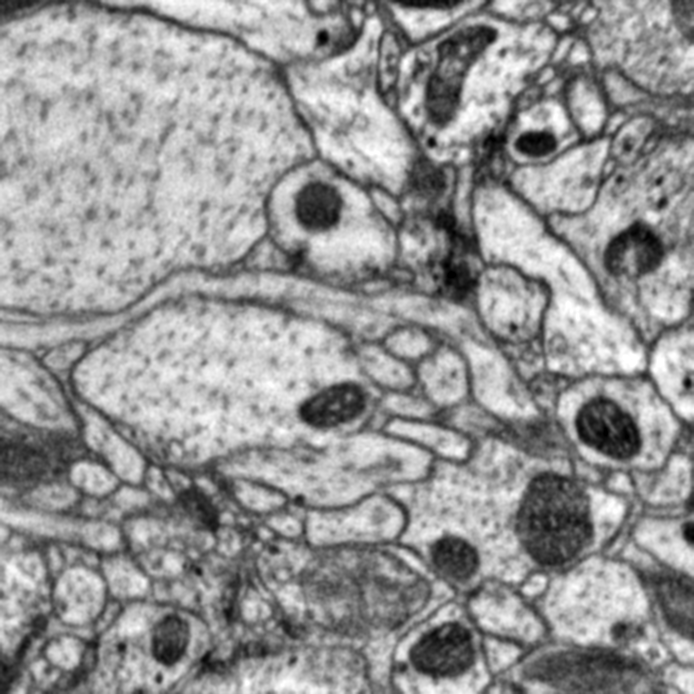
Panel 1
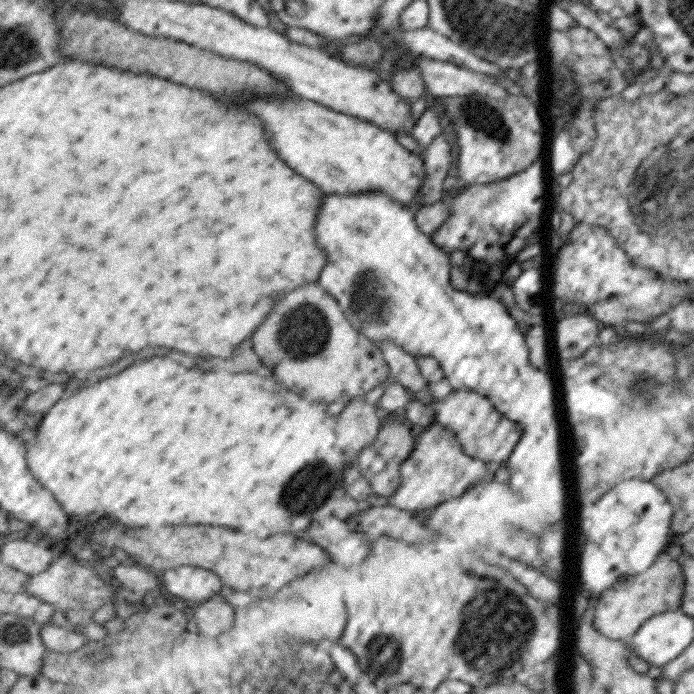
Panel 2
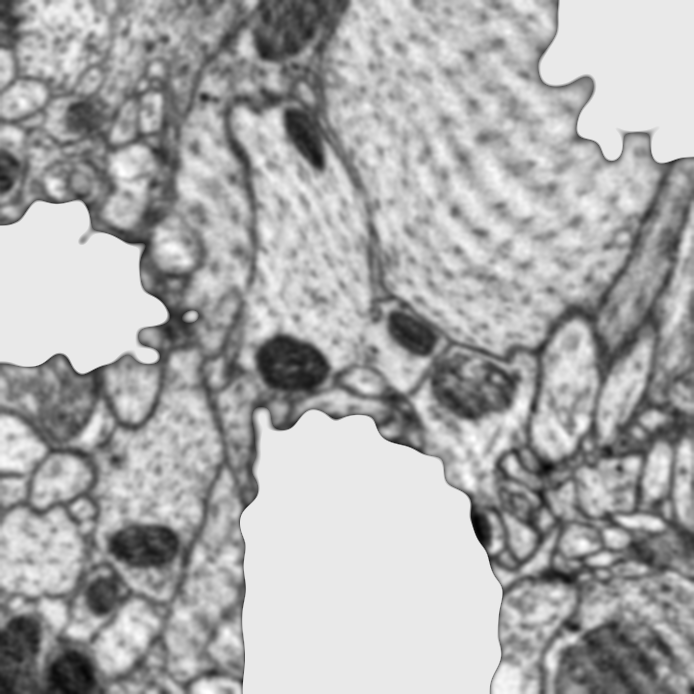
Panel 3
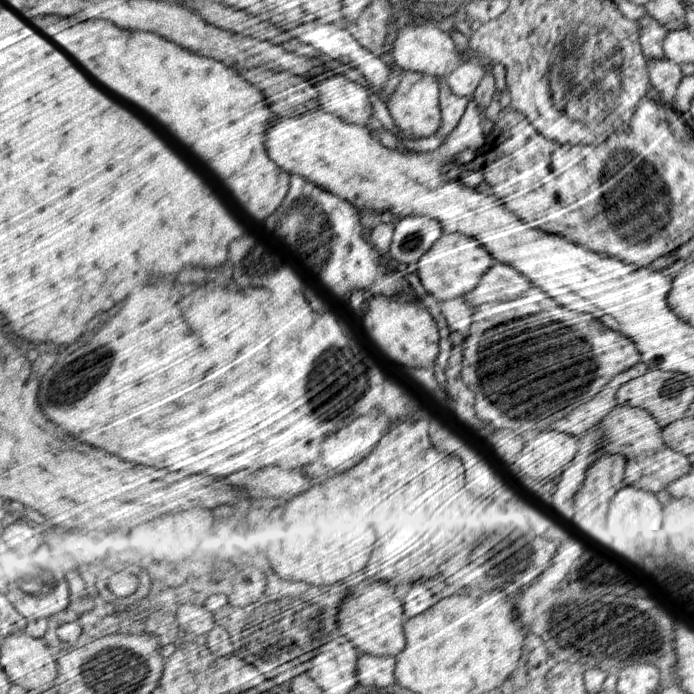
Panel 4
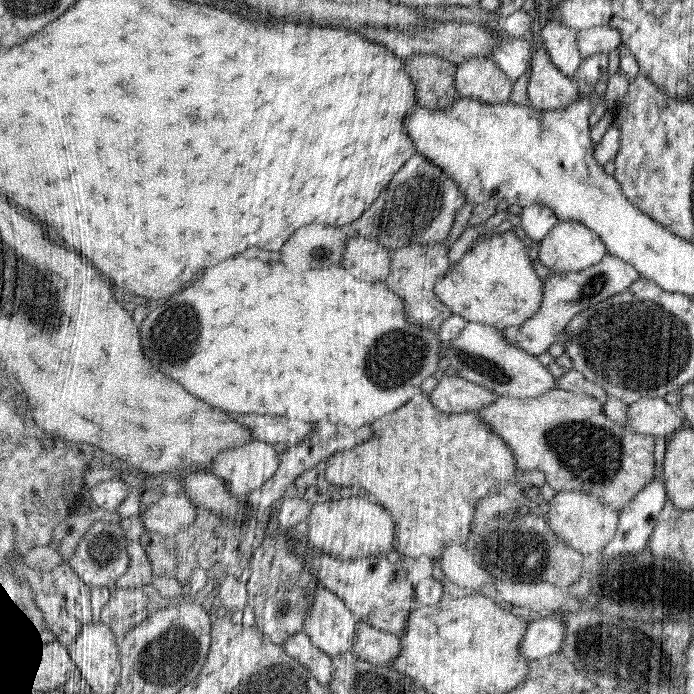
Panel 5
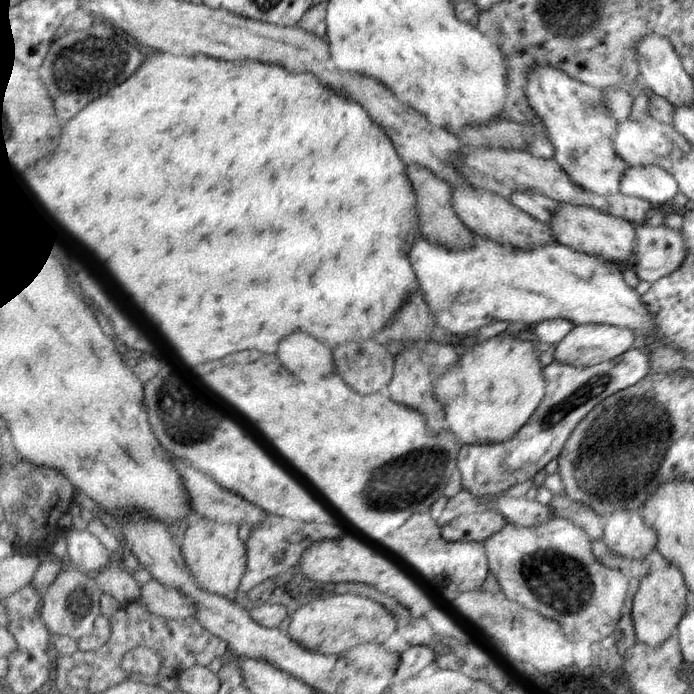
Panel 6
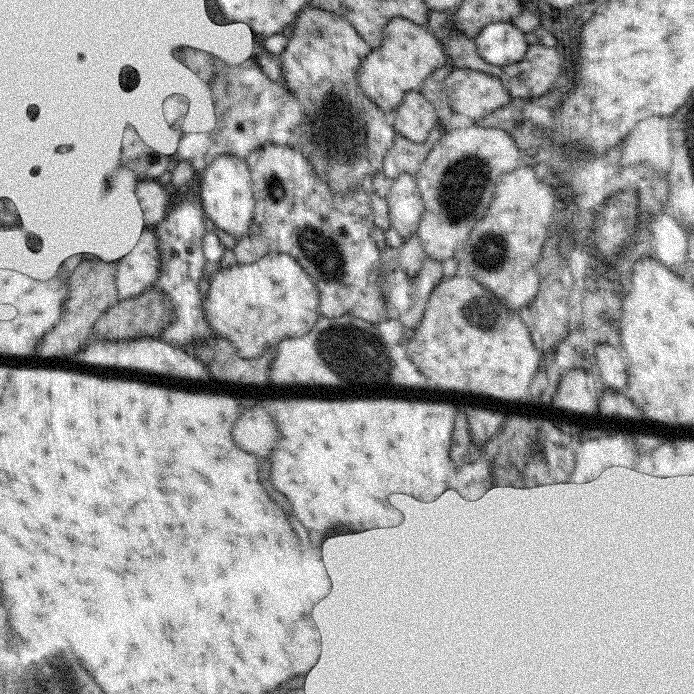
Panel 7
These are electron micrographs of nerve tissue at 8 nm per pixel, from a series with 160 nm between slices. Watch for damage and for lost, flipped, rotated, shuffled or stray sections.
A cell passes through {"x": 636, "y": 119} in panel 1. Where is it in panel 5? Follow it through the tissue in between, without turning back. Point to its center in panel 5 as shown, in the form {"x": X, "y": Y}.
{"x": 569, "y": 293}

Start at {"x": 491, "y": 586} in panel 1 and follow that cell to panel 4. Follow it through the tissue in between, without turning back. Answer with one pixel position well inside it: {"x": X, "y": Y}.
{"x": 377, "y": 623}

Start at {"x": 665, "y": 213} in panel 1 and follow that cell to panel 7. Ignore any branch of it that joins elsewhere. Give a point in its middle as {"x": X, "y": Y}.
{"x": 342, "y": 133}

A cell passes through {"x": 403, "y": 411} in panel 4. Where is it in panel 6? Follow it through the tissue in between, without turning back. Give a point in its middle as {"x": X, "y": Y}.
{"x": 481, "y": 527}

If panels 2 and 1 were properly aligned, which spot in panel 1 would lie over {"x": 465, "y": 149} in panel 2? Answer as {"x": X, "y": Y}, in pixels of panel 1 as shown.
{"x": 424, "y": 14}

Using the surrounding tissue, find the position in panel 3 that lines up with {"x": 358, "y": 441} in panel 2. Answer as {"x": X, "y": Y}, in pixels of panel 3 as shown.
{"x": 330, "y": 385}

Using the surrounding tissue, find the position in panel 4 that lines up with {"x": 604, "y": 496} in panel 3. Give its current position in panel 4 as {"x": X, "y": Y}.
{"x": 415, "y": 93}

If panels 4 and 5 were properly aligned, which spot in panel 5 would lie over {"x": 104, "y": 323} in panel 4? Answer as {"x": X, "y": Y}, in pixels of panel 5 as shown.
{"x": 178, "y": 286}

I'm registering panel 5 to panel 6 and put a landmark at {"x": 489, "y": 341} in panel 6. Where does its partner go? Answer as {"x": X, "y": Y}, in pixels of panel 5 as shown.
{"x": 480, "y": 227}

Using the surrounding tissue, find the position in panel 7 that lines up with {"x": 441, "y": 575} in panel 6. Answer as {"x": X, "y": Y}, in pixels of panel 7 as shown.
{"x": 470, "y": 307}

